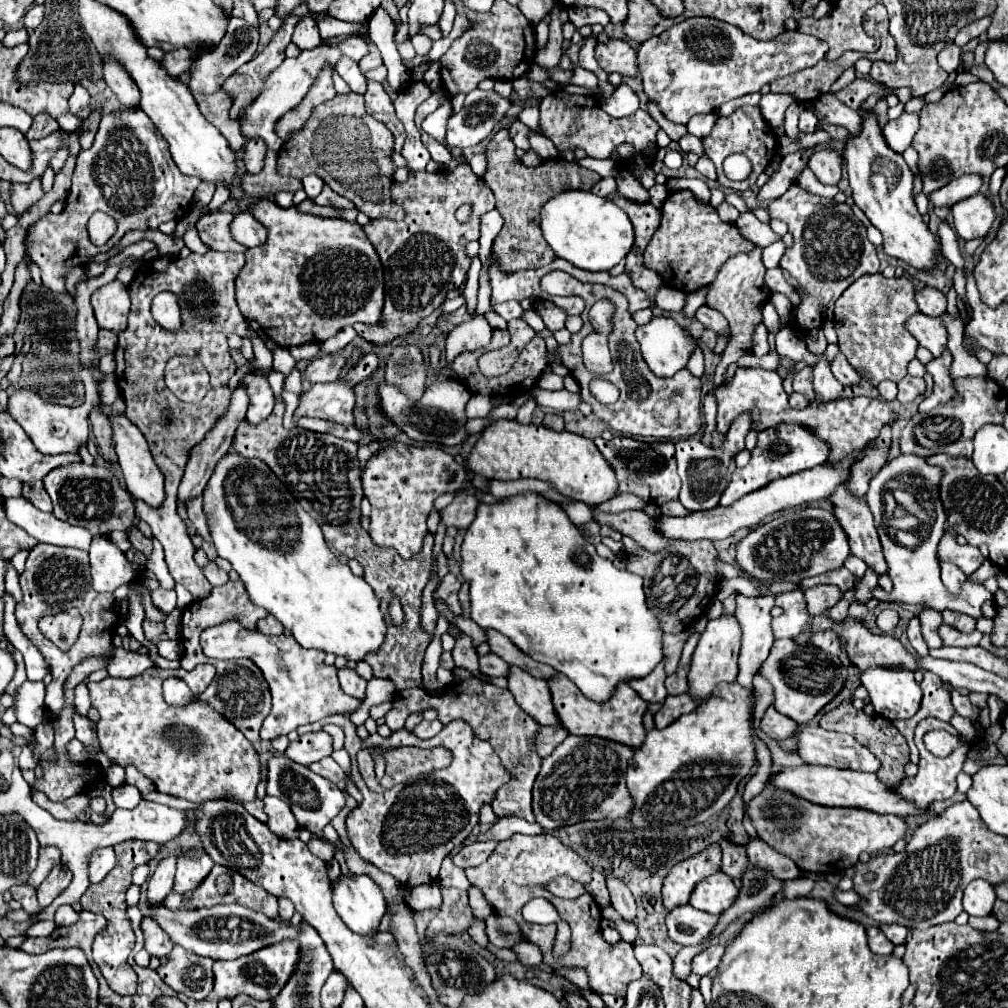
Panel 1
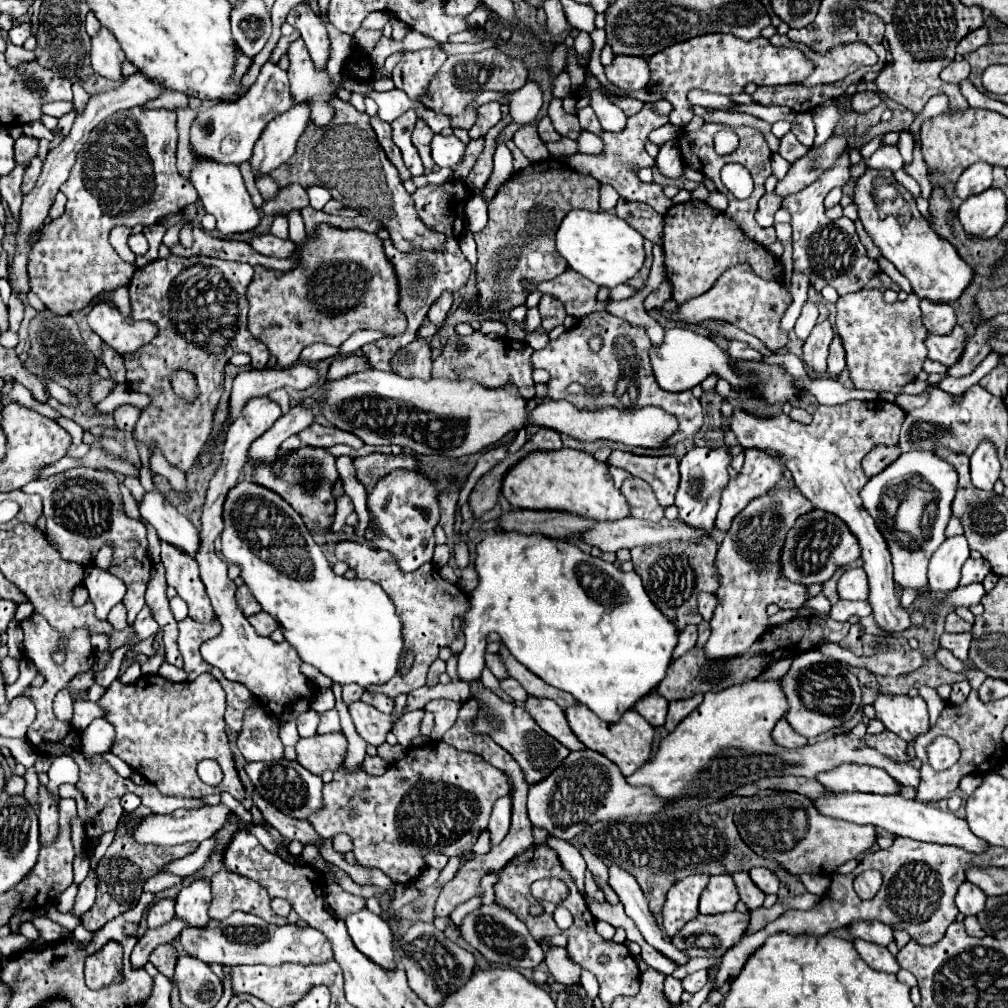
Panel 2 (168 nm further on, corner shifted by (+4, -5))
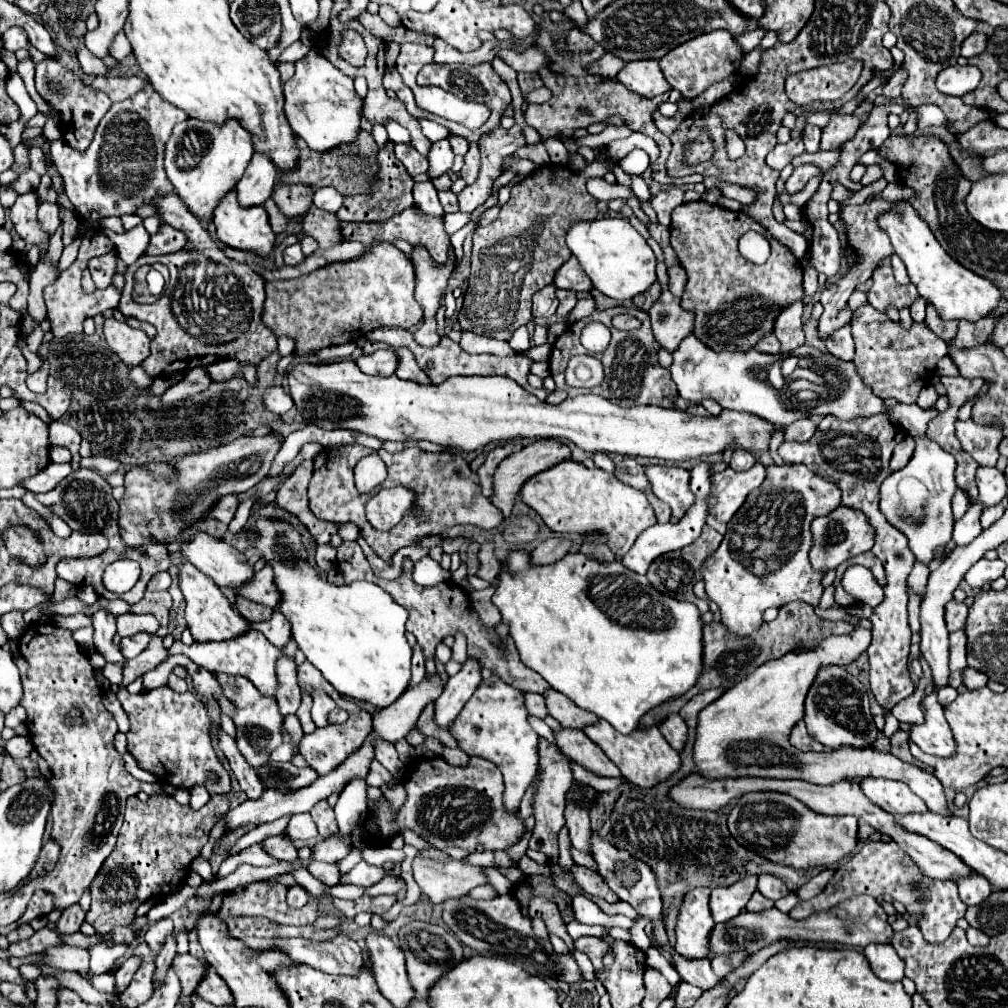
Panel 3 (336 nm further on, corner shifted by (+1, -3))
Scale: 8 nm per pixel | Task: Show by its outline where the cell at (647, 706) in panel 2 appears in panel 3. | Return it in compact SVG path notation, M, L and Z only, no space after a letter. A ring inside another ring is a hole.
M675 714L673 718L667 718L667 720L659 726L659 730L661 730L661 734L665 736L665 740L671 744L671 748L675 748L677 752L683 752L689 730L687 730L685 720L683 720L679 714Z

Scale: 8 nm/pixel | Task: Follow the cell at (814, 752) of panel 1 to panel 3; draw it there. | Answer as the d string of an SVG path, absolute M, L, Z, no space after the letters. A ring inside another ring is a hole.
M863 778L861 782L863 794L891 814L923 814L927 812L927 804L909 790L907 784L887 778Z

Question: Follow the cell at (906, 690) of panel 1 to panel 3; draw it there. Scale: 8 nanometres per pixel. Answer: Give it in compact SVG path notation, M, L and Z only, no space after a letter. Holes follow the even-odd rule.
M931 694L925 698L925 724L911 726L909 738L931 756L949 758L957 750L957 742L951 734L951 728L945 720L943 706L937 702L937 696Z

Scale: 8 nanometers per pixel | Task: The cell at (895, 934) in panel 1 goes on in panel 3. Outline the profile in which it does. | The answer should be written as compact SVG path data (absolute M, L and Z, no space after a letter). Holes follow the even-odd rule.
M853 896L831 910L811 914L803 920L793 920L789 914L779 912L777 908L771 908L767 912L751 914L743 912L735 916L731 922L725 922L723 926L715 926L711 934L711 956L717 954L729 954L737 950L747 950L759 952L761 948L787 940L787 942L829 942L829 944L843 944L843 946L853 946L853 948L865 948L867 944L889 944L893 936L891 924L887 922L887 914L881 908L881 904L873 896Z

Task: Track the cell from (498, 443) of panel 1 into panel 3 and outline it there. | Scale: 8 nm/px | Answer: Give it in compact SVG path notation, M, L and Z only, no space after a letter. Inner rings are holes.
M565 460L557 466L545 470L531 478L523 490L521 498L529 504L553 532L575 532L575 534L593 534L601 532L607 536L607 546L617 558L623 558L637 536L657 522L651 504L645 494L621 484L613 474L599 468L585 468L581 462Z

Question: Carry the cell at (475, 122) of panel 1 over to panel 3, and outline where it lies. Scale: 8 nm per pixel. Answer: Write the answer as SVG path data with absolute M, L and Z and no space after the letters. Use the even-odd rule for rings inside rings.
M439 140L439 142L431 144L427 160L429 160L427 174L429 174L431 180L435 180L441 174L445 174L453 164L453 150L449 146L449 140Z

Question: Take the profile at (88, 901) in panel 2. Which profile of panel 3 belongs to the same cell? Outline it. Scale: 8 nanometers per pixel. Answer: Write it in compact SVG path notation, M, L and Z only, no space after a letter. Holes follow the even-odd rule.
M75 904L75 906L69 906L61 914L61 918L55 922L55 928L59 934L75 934L75 932L79 932L83 920L85 920L85 912L81 910L79 904Z

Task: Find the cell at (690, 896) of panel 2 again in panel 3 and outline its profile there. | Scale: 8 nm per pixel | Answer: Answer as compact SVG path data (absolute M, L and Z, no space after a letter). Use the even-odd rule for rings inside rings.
M707 886L693 888L681 904L675 952L683 958L709 958L709 934L715 928L713 916L709 912L709 894L711 890Z

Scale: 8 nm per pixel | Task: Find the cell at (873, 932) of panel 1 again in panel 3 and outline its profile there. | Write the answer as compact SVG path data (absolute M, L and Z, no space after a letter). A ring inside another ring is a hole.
M875 944L875 946L867 946L863 950L863 954L867 956L871 970L885 982L901 982L905 978L903 974L903 960L895 954L895 948L891 944Z

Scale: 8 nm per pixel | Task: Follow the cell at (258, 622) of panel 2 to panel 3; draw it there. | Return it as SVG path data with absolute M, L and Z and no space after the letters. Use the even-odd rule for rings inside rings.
M241 594L235 596L235 608L239 610L239 614L243 614L243 618L247 618L247 620L253 622L253 624L267 620L267 618L271 618L271 614L273 614L271 608L267 608L267 606L259 604L259 602L247 600L247 598L241 596Z

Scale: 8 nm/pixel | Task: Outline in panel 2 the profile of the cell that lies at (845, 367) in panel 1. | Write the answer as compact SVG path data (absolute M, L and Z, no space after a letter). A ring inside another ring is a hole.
M836 336L830 344L830 354L828 354L828 374L832 378L836 378L842 370L846 368L846 362L844 362L844 348L842 348L842 342L840 338Z

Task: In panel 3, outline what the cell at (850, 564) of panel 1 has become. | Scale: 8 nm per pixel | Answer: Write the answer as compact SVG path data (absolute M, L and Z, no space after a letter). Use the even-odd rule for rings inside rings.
M849 566L843 576L843 588L851 592L851 596L859 598L861 604L875 608L883 602L883 588L875 582L871 570L865 566Z

